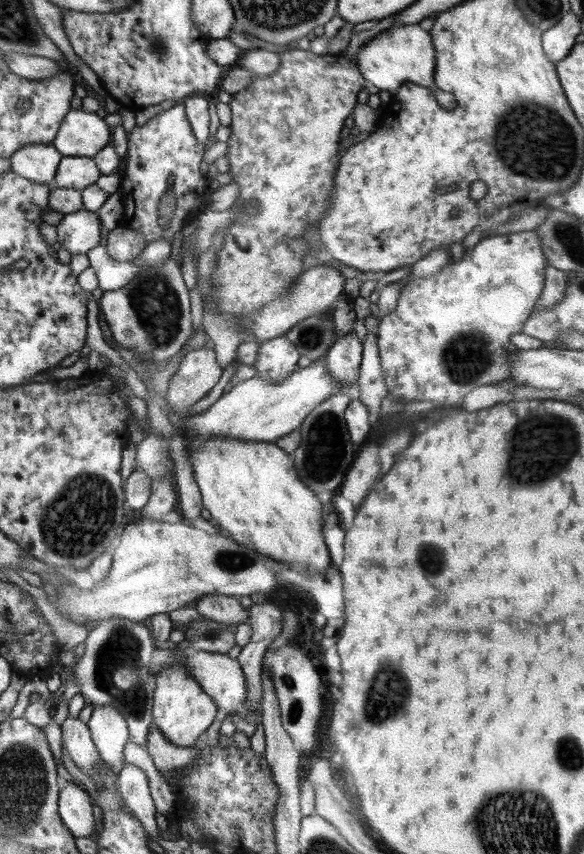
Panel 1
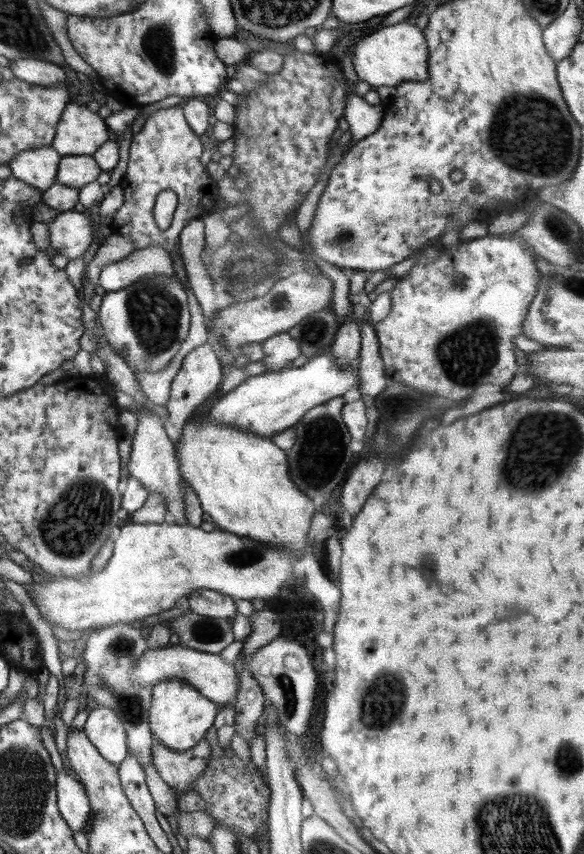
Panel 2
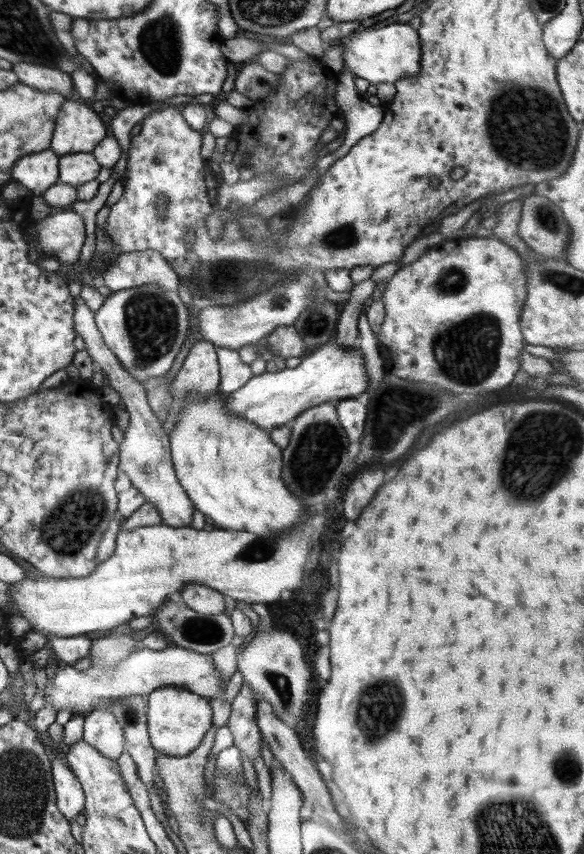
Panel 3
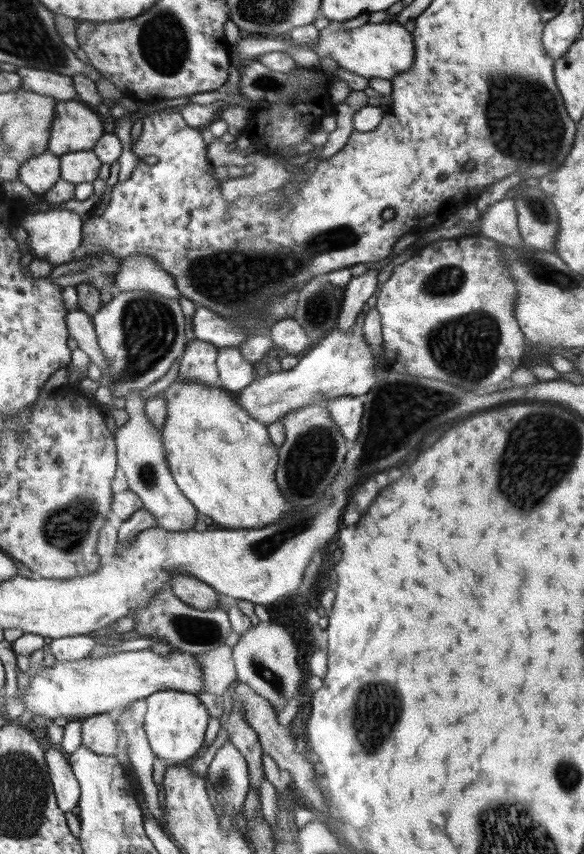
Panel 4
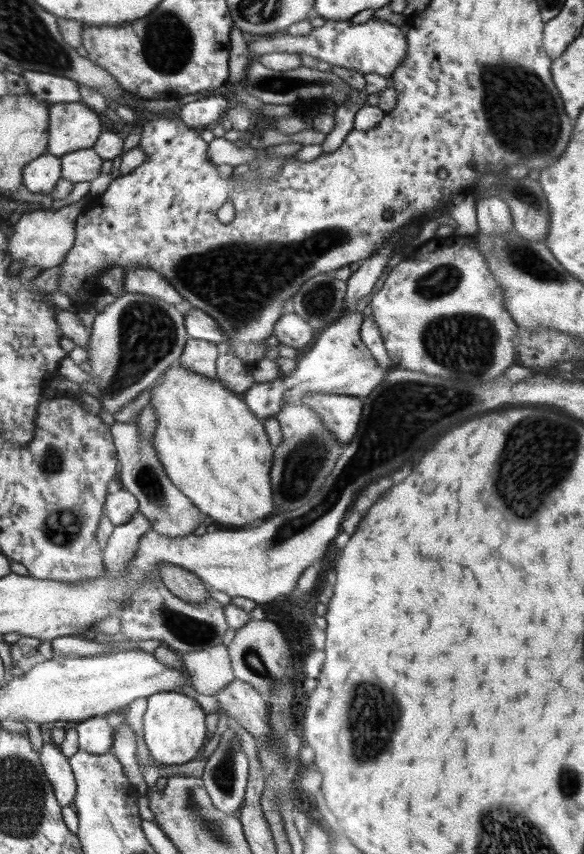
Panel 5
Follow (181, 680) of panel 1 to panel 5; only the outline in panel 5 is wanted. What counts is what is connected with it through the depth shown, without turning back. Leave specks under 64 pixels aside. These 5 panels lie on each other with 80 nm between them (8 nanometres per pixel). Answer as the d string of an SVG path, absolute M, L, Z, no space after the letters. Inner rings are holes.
M175 691L158 692L147 698L143 737L153 761L170 766L199 758L208 736L202 709L196 699Z

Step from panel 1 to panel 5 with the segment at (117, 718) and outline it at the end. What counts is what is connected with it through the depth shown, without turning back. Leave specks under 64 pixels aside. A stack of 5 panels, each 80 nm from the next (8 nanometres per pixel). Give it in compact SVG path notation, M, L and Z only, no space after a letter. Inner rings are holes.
M104 715L94 716L75 724L78 735L79 750L93 755L111 752L113 728Z

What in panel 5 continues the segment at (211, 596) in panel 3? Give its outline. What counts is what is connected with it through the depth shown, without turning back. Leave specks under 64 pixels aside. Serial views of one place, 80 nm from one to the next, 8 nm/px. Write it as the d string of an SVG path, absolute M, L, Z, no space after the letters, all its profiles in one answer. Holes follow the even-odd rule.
M159 564L158 574L166 588L186 602L198 604L209 598L209 592L198 576L175 564Z

